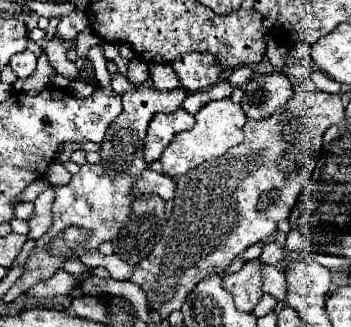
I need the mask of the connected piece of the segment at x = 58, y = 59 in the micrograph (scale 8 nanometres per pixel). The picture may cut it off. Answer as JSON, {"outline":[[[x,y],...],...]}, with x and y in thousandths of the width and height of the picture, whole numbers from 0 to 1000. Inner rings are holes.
{"outline":[[[154,113],[148,125],[108,125],[108,138],[120,144],[120,156],[131,156],[131,168],[137,168],[137,180],[142,180],[142,199],[154,205],[154,217],[160,217],[165,229],[182,229],[182,235],[199,242],[199,248],[222,242],[222,229],[228,229],[222,205],[217,205],[205,187],[194,187],[194,174],[188,174],[188,156],[194,156],[199,144],[211,144],[217,131],[205,131],[205,125],[177,125],[171,113]]]}

